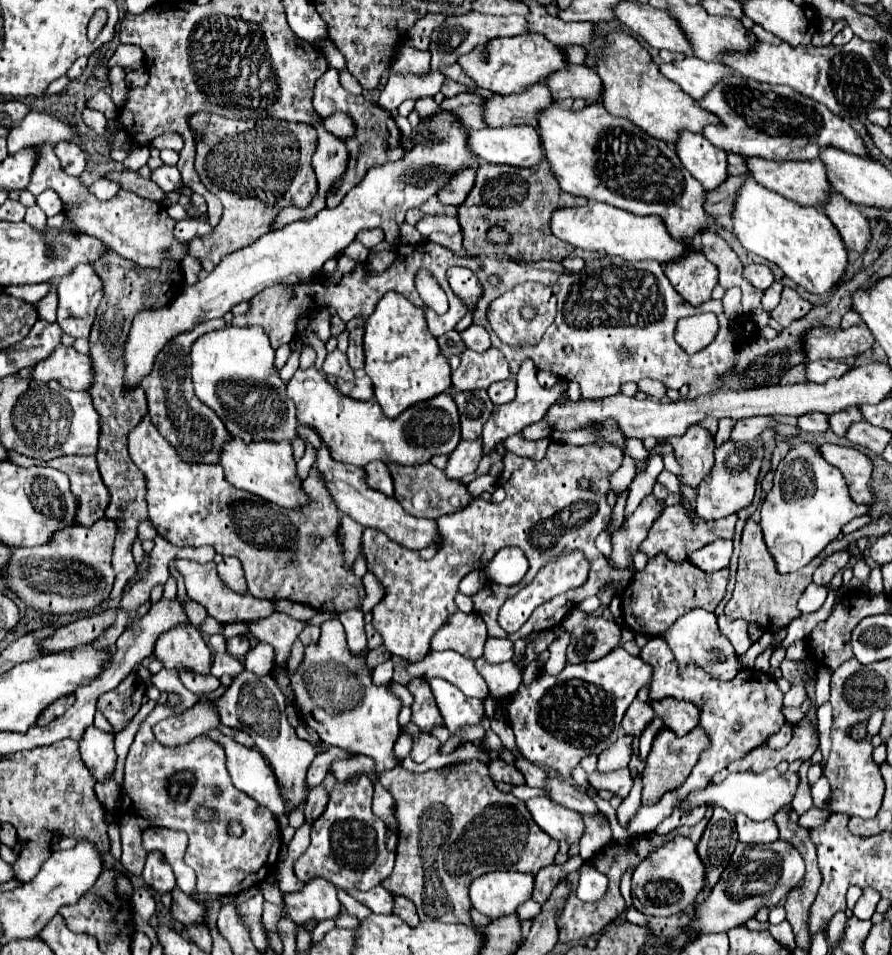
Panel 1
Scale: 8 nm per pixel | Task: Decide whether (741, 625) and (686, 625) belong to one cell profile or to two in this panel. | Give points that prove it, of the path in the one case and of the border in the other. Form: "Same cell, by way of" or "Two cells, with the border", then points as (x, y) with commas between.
Two cells, with the border (718, 618), (719, 630), (721, 630), (721, 632), (728, 638), (728, 641), (733, 645), (733, 648), (735, 649), (735, 652), (738, 654), (739, 657)

